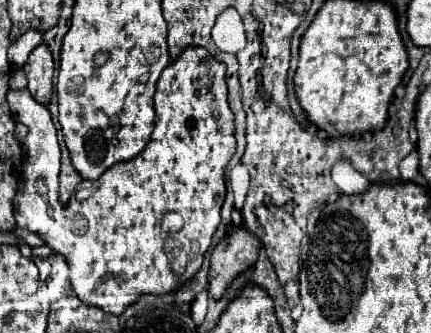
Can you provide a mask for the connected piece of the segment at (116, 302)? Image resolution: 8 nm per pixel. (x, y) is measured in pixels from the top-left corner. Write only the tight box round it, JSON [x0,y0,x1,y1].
[16,46,236,314]

